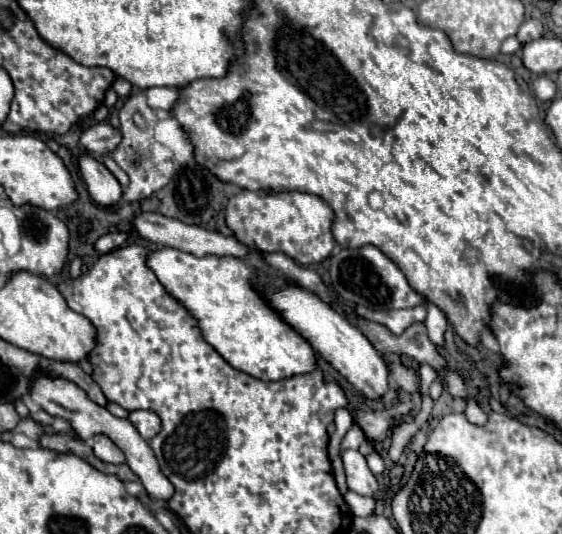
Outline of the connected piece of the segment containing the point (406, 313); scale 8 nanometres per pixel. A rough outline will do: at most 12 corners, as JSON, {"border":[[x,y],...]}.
{"border":[[364,305],[360,317],[386,325],[402,335],[412,323],[424,323],[426,305],[398,311],[374,311]]}

